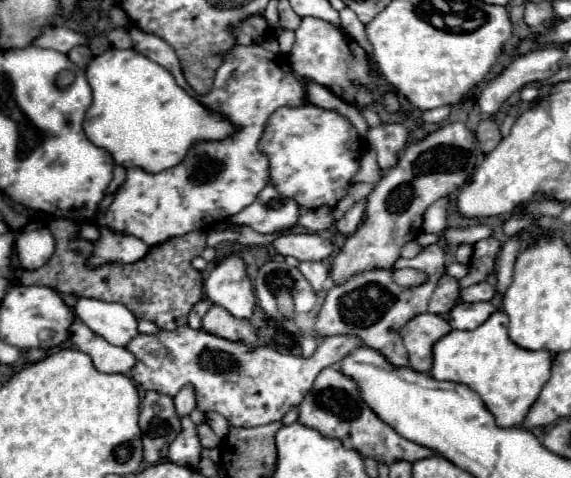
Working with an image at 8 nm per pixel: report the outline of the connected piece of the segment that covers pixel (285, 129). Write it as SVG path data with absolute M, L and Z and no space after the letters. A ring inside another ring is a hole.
M304 103L304 107L282 107L278 109L268 125L266 131L260 139L260 149L268 155L270 159L270 183L290 199L296 199L302 207L314 209L320 205L336 205L348 191L350 179L358 169L360 157L366 151L366 145L358 139L356 129L338 113L320 109L312 103Z

